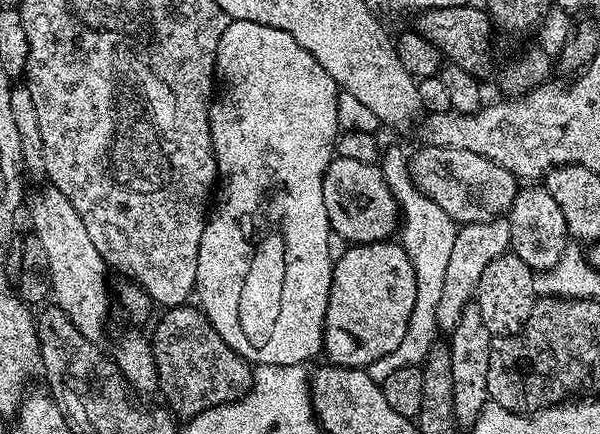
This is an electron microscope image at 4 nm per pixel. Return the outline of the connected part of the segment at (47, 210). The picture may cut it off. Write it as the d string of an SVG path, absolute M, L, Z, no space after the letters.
M54 186L46 187L26 197L25 212L31 215L34 235L41 238L41 246L49 253L51 296L81 334L95 338L107 320L111 300L113 304L112 294L107 293L109 265L101 258L97 246L93 246L93 238L89 238L81 214L73 210L73 202Z

